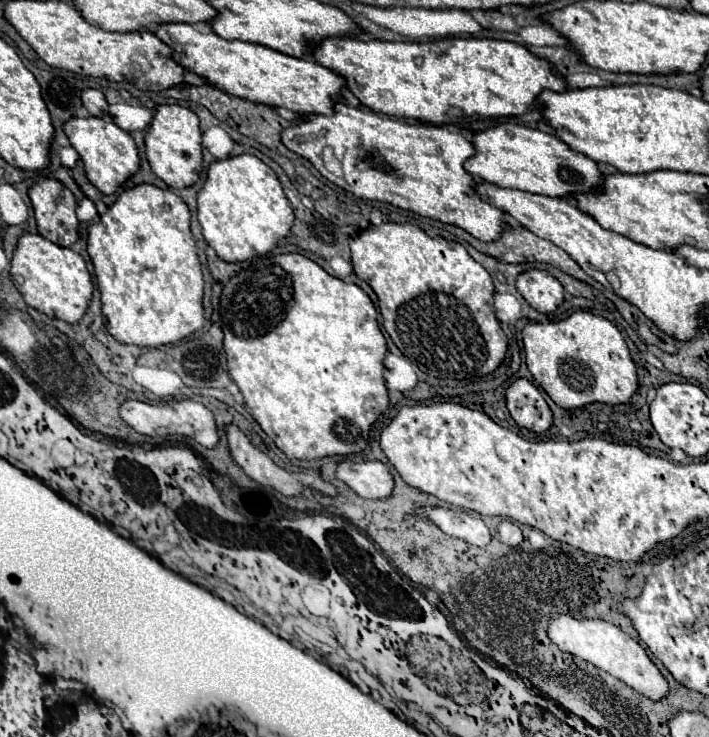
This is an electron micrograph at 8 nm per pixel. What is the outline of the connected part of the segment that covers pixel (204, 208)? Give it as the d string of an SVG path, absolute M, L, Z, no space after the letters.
M252 154L230 156L226 160L216 160L208 166L208 176L198 192L198 222L202 226L204 240L216 250L216 254L226 262L242 262L252 256L262 256L276 246L276 240L286 236L294 222L294 212L290 202L276 178L276 172L266 166L260 158Z

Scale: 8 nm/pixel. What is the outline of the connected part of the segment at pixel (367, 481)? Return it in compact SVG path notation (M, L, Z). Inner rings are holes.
M344 460L336 466L336 478L362 498L386 498L392 492L394 480L382 462L352 462Z

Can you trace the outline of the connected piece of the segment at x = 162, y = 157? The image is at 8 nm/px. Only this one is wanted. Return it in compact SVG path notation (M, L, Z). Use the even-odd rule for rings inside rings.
M158 106L146 132L146 158L152 172L172 188L192 186L202 172L202 140L198 118L192 110L182 106Z

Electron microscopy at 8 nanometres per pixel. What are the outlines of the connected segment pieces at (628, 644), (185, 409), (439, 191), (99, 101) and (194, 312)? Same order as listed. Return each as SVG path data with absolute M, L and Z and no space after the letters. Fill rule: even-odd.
M558 616L548 626L550 640L568 654L574 654L586 662L592 662L594 666L606 670L608 674L616 676L624 684L628 684L632 690L640 692L642 696L650 700L662 700L670 694L668 680L660 672L660 668L648 658L646 650L632 640L628 634L624 634L620 628L616 628L610 622L604 620L574 620L572 616Z
M126 400L120 406L120 416L126 424L130 424L136 432L148 434L148 436L166 436L166 434L182 434L188 438L194 438L206 448L214 448L218 442L218 432L214 418L210 410L194 400L174 400L174 402L162 402L162 404L150 404L142 400Z
M336 104L334 112L336 114L332 116L308 114L300 124L286 128L282 132L284 146L308 158L324 178L354 196L386 202L414 214L458 226L482 242L494 242L502 236L506 228L506 214L478 196L478 182L464 168L464 162L470 160L476 150L462 134L434 124L378 116L368 108L352 108L346 104ZM298 136L304 136L306 140L298 142ZM326 146L330 146L342 162L342 178L324 168L322 150Z
M88 88L88 90L82 92L80 98L82 98L82 104L86 106L86 110L88 110L92 116L102 118L102 116L108 114L108 102L106 102L106 98L104 98L104 94L102 94L100 90Z
M138 184L130 190L124 190L118 200L100 216L96 224L90 224L88 228L88 254L94 264L96 280L98 280L98 290L102 294L102 314L106 318L108 332L122 344L134 344L134 346L164 346L164 344L174 344L174 342L190 336L192 332L200 330L204 326L204 310L202 310L202 292L204 292L204 280L202 280L202 268L200 260L196 256L196 242L190 232L190 210L186 202L176 196L172 190L162 190L152 184Z

